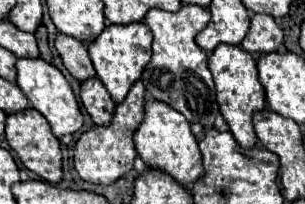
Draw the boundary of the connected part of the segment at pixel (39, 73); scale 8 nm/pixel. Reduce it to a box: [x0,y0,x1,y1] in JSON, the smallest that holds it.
[16,58,82,138]

